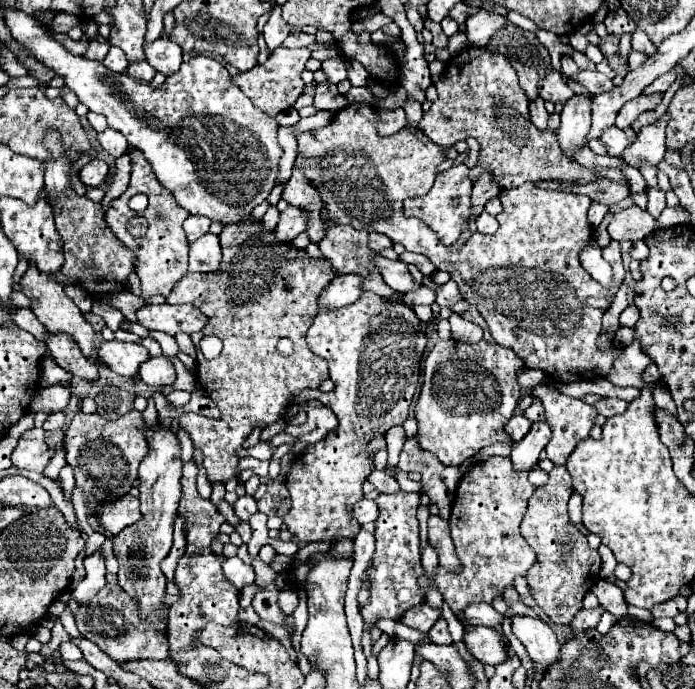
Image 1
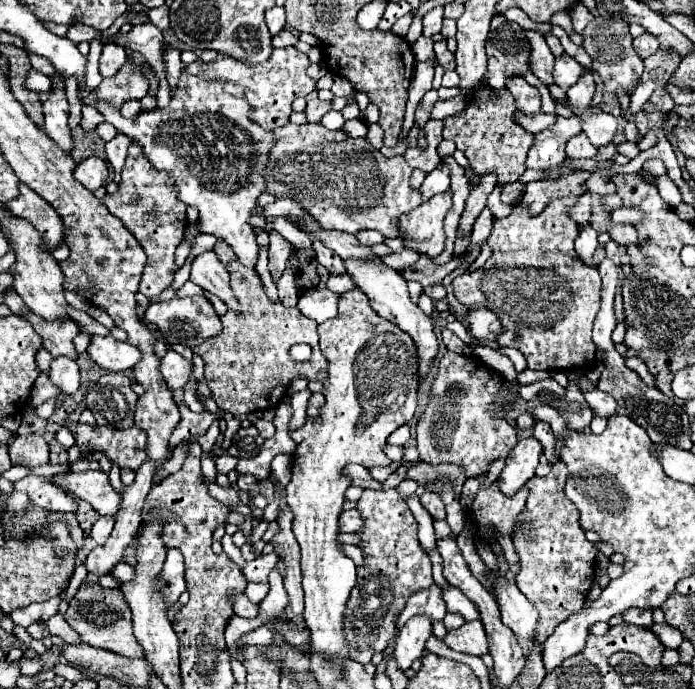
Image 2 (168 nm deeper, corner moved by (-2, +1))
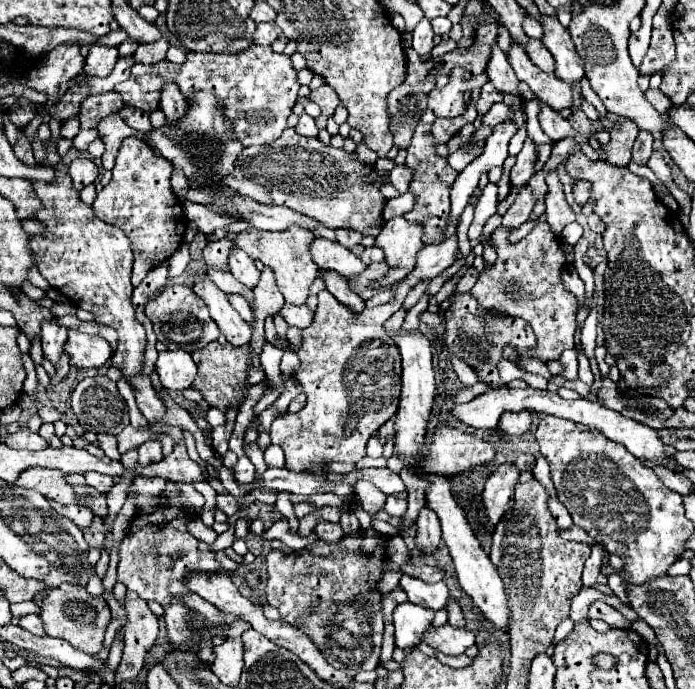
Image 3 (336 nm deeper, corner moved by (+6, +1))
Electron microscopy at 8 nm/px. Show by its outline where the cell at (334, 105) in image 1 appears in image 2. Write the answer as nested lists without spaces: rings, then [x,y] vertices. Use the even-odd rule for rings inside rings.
[[[311,99],[311,101],[307,103],[307,109],[305,109],[305,113],[307,113],[307,121],[309,121],[309,123],[317,123],[325,113],[331,111],[331,105],[333,105],[333,101]]]

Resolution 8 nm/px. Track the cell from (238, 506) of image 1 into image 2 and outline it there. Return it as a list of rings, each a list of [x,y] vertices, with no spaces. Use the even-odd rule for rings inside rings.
[[[207,483],[207,487],[209,487],[209,493],[217,499],[217,501],[221,501],[223,505],[235,505],[235,503],[241,503],[241,499],[239,499],[239,493],[235,491],[235,489],[223,489],[223,487],[219,487],[217,483],[215,485],[209,485]]]

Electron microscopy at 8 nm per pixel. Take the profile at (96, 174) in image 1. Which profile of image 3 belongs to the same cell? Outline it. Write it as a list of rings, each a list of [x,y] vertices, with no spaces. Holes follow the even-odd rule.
[[[75,159],[69,165],[69,175],[75,189],[81,191],[85,185],[91,185],[97,179],[97,165],[91,159]]]

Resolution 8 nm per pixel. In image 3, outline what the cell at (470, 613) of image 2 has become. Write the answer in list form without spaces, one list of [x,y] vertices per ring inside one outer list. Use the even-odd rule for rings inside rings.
[[[403,574],[399,585],[406,592],[408,600],[412,603],[427,609],[433,609],[433,611],[439,611],[439,609],[447,607],[449,589],[447,589],[447,585],[443,581],[429,585],[425,581],[421,581],[421,579],[415,579],[415,577]]]

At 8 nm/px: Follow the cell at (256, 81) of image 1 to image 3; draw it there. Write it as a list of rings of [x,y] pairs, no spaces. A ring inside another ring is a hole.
[[[251,45],[249,49],[245,49],[237,55],[235,53],[195,53],[195,51],[189,51],[183,65],[175,65],[169,61],[149,65],[137,63],[137,65],[133,65],[133,73],[131,73],[129,81],[116,85],[114,90],[121,95],[125,105],[139,107],[145,113],[151,113],[151,111],[159,109],[161,85],[165,85],[169,81],[179,85],[185,99],[189,97],[189,93],[195,93],[195,91],[213,93],[217,97],[217,101],[221,101],[221,109],[225,109],[225,119],[229,119],[229,123],[233,125],[233,133],[235,133],[237,141],[241,141],[243,147],[273,143],[287,127],[287,117],[293,113],[293,105],[297,101],[297,91],[299,91],[297,71],[293,69],[291,59],[283,53],[273,53],[269,47],[263,47],[263,45]]]

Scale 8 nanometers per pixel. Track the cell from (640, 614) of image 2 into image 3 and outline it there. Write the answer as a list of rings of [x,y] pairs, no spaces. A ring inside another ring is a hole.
[[[595,601],[595,603],[589,607],[587,615],[589,615],[589,619],[601,619],[601,621],[609,623],[611,627],[619,627],[619,629],[623,629],[623,627],[627,625],[627,619],[625,619],[617,609],[609,607],[609,605],[603,603],[603,601]]]

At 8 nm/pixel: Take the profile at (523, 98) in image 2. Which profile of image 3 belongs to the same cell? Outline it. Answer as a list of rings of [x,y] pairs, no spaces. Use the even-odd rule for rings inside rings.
[[[493,45],[493,53],[491,53],[491,59],[489,59],[489,65],[485,69],[485,73],[489,75],[489,81],[505,95],[505,93],[511,93],[511,95],[517,95],[517,77],[513,73],[513,67],[509,65],[507,61],[507,55],[497,47]]]

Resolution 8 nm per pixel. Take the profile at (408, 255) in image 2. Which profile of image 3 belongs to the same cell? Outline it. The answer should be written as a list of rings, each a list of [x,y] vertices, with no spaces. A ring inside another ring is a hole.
[[[367,247],[361,255],[361,261],[365,261],[365,265],[369,265],[369,263],[379,263],[379,261],[385,261],[385,257],[383,257],[383,251],[381,249],[377,249],[377,247]]]

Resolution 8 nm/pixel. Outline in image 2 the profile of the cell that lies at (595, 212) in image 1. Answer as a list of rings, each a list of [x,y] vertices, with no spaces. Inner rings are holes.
[[[583,193],[583,195],[577,199],[575,207],[569,211],[569,215],[571,215],[579,225],[587,225],[589,219],[591,219],[591,213],[593,213],[591,209],[593,209],[593,199],[591,199],[589,193]]]

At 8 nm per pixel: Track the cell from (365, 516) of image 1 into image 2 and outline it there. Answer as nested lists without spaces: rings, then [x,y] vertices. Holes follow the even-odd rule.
[[[349,509],[349,511],[341,513],[339,527],[341,527],[343,533],[357,533],[357,531],[361,531],[361,523],[363,523],[363,517],[361,517],[359,509]]]

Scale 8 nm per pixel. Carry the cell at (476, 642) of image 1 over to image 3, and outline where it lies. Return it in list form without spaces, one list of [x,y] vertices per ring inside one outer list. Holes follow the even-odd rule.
[[[445,623],[443,627],[431,627],[423,633],[423,641],[433,647],[435,651],[441,651],[445,655],[461,655],[467,647],[475,643],[475,635],[467,629],[451,627]]]

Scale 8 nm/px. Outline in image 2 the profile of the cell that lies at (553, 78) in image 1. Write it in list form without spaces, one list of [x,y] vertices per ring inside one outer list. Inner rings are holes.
[[[525,31],[525,33],[527,33],[527,39],[531,43],[531,71],[549,89],[549,85],[553,85],[553,61],[555,61],[555,55],[547,47],[545,37],[541,33],[537,33],[537,31]]]

